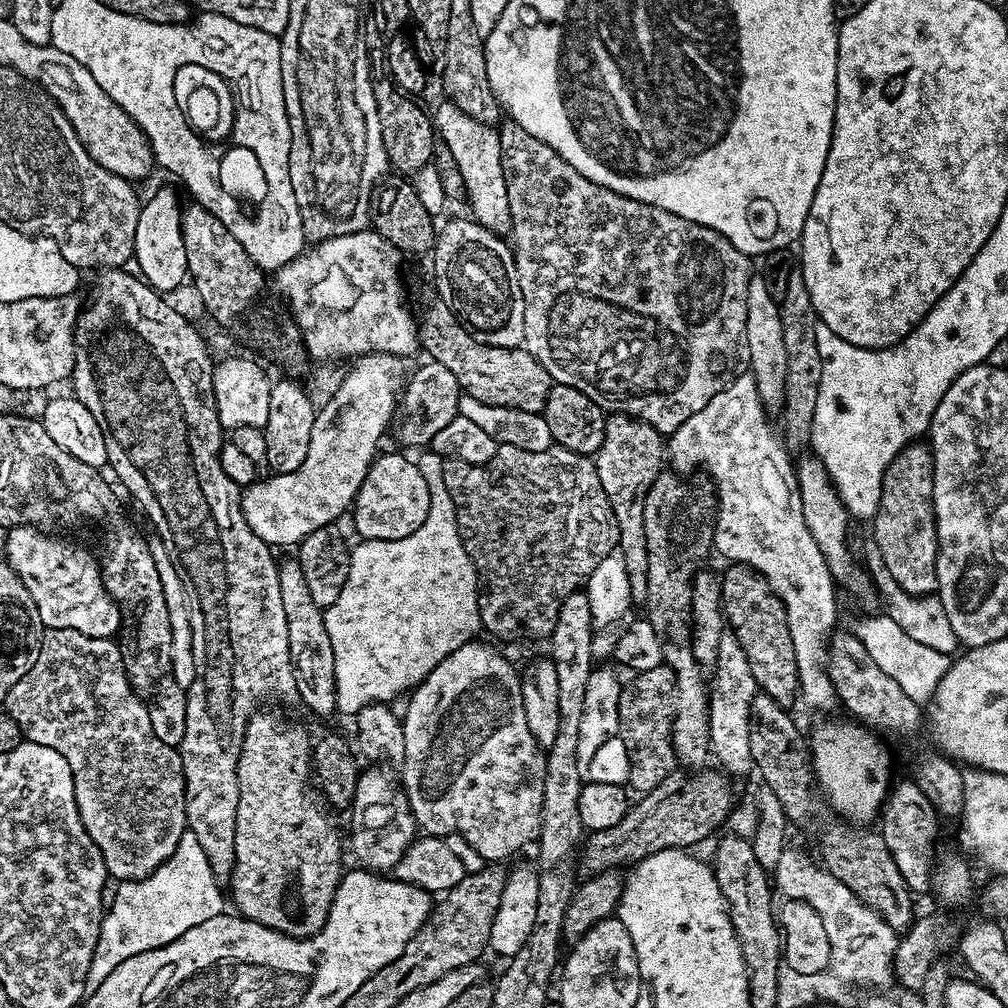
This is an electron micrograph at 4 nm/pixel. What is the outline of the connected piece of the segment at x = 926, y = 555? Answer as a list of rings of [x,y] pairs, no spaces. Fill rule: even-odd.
[[[913,442],[894,458],[884,475],[882,498],[871,521],[871,538],[882,552],[882,562],[902,590],[914,596],[936,592],[936,515],[932,509],[934,466],[927,443]]]

